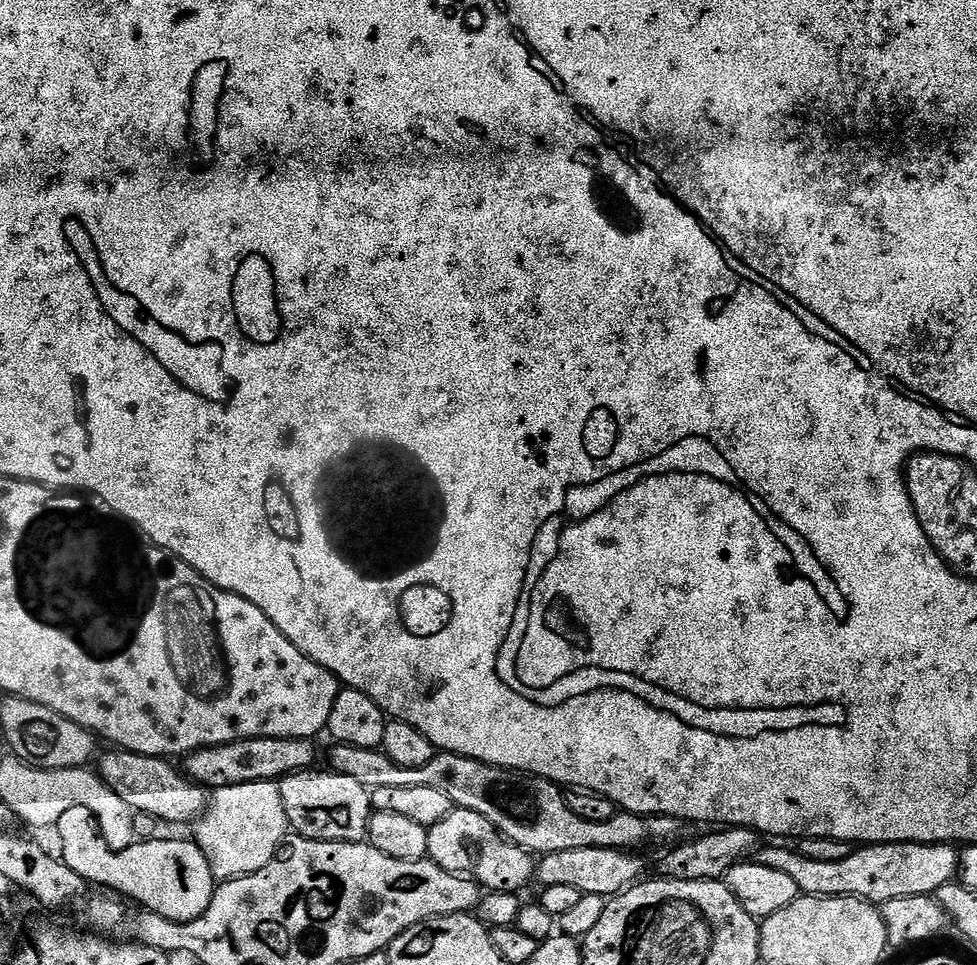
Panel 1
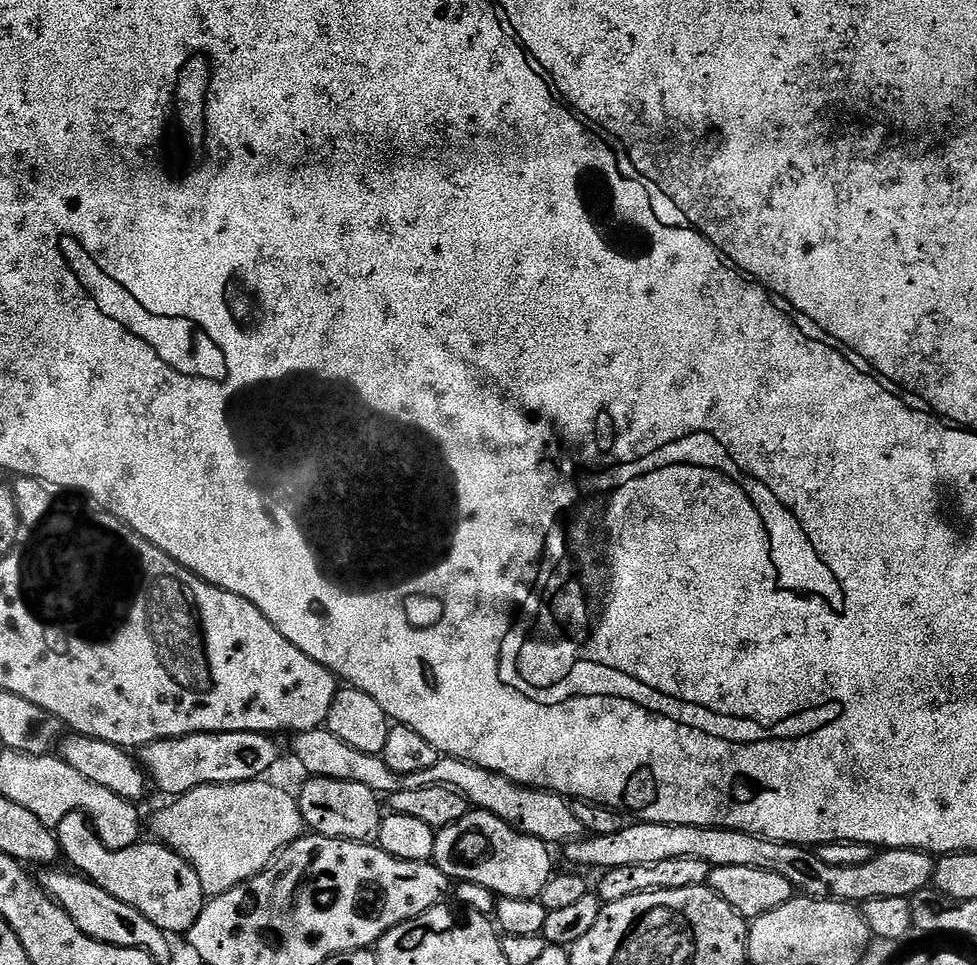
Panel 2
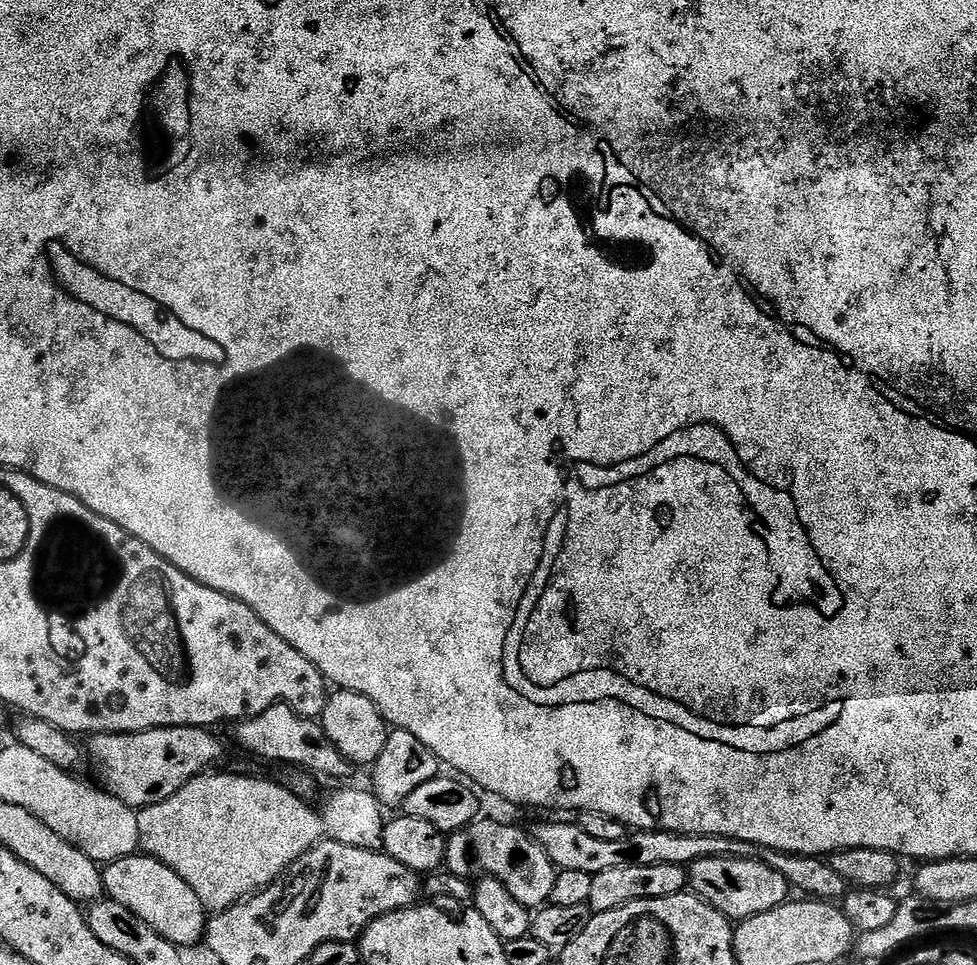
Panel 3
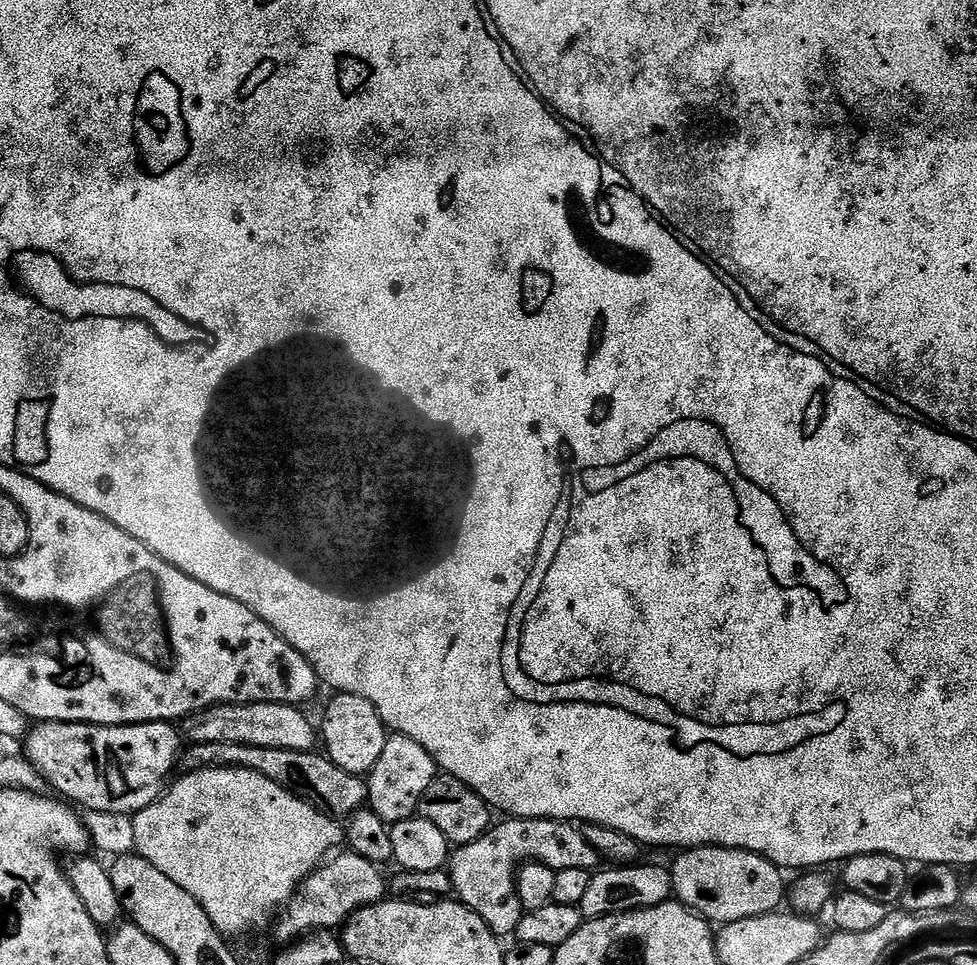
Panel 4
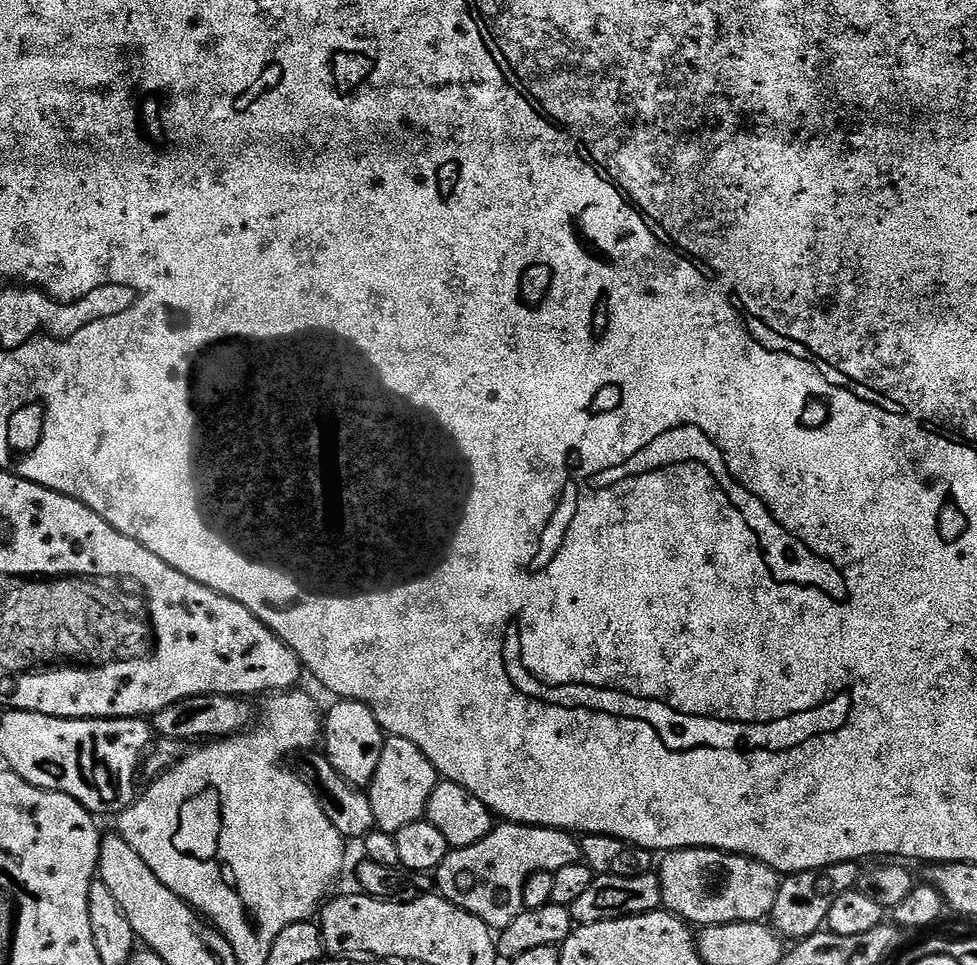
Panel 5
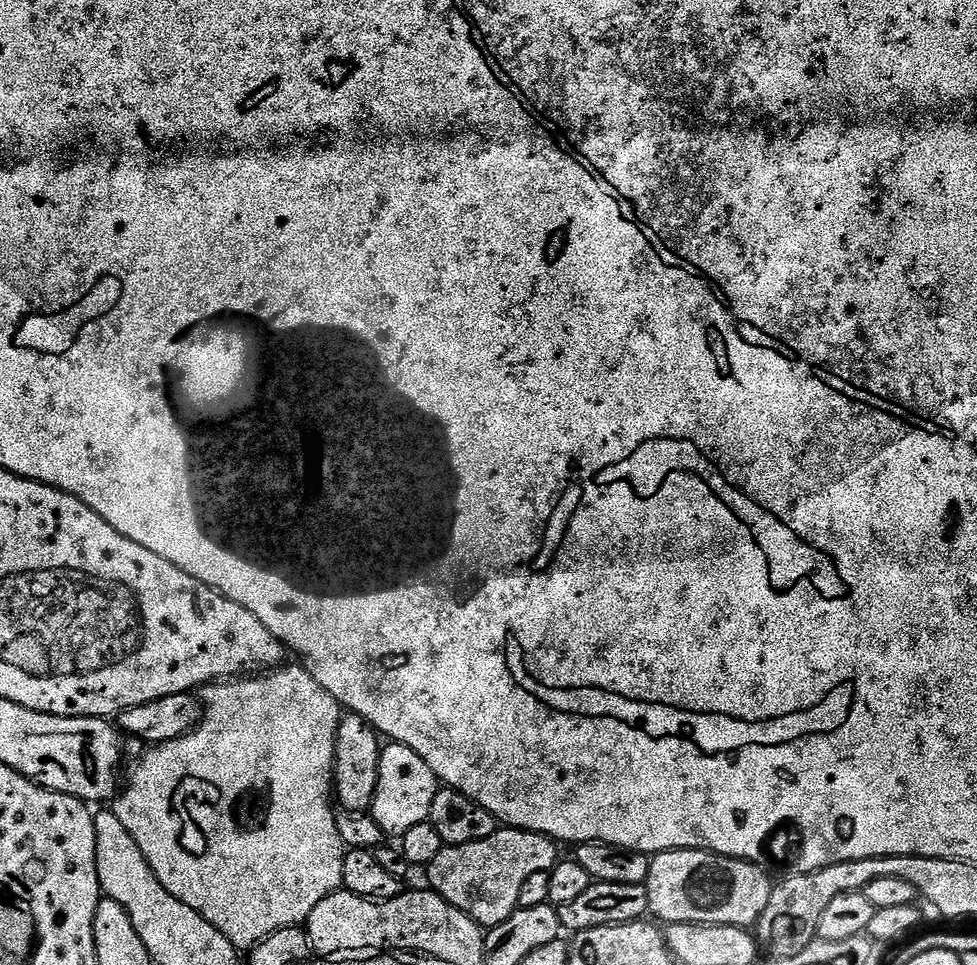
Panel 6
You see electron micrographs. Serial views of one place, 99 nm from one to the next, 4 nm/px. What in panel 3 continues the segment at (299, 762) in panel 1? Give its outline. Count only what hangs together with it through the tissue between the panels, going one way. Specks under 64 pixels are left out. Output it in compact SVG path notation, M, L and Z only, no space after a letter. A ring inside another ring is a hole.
M151 728L145 732L102 732L91 737L86 752L96 759L96 776L105 792L126 802L134 809L149 808L158 802L166 802L182 786L195 776L203 776L224 756L224 744L215 736L215 731L206 728Z

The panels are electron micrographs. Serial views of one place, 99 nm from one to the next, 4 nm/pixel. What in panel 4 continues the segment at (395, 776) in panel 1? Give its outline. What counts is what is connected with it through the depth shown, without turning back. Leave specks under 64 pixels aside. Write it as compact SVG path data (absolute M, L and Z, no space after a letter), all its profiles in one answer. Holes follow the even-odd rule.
M215 704L198 710L193 716L185 716L182 732L193 744L237 743L238 746L311 752L317 747L318 732L300 712L303 711L294 704Z

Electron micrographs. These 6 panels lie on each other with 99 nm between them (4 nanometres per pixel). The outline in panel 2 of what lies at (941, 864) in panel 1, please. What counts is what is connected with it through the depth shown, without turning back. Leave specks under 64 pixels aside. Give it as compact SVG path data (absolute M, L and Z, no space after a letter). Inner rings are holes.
M643 822L625 823L614 834L605 836L585 835L583 838L569 840L563 845L564 856L569 865L584 868L600 868L607 870L618 866L647 866L653 862L666 862L666 858L698 858L705 860L712 868L722 866L750 866L754 870L770 870L774 874L782 874L786 882L801 897L814 900L843 900L845 904L863 906L874 898L911 898L915 892L932 884L932 875L936 869L936 860L927 852L919 852L913 848L889 848L877 851L870 862L862 862L862 866L826 866L815 851L798 844L783 844L777 840L767 840L754 834L746 834L729 828L703 828L702 826L674 826L673 824L645 824Z

